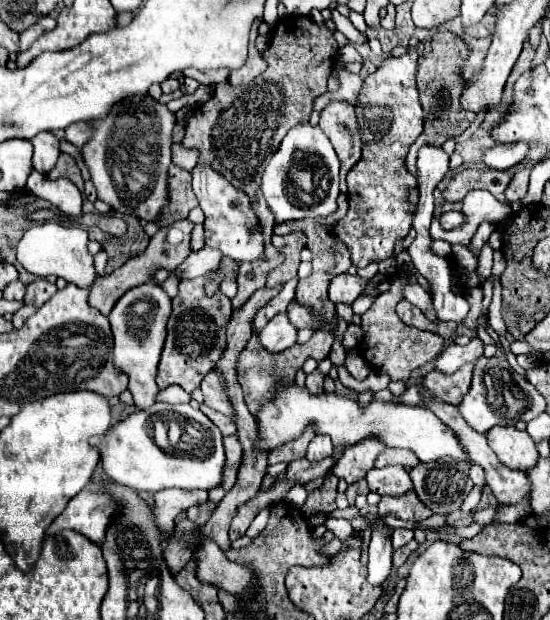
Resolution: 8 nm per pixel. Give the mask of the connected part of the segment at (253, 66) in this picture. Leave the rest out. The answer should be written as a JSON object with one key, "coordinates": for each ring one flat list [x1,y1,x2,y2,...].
{"coordinates":[[264,18,256,19,250,29,249,33,249,49,248,49,248,62,240,68,240,70,230,70,228,80,232,86,240,86,240,84,248,84,252,82,256,76,260,76,266,70,266,60,262,58,262,54,256,50,254,40,258,34,254,34,258,30,259,25,264,22]]}

